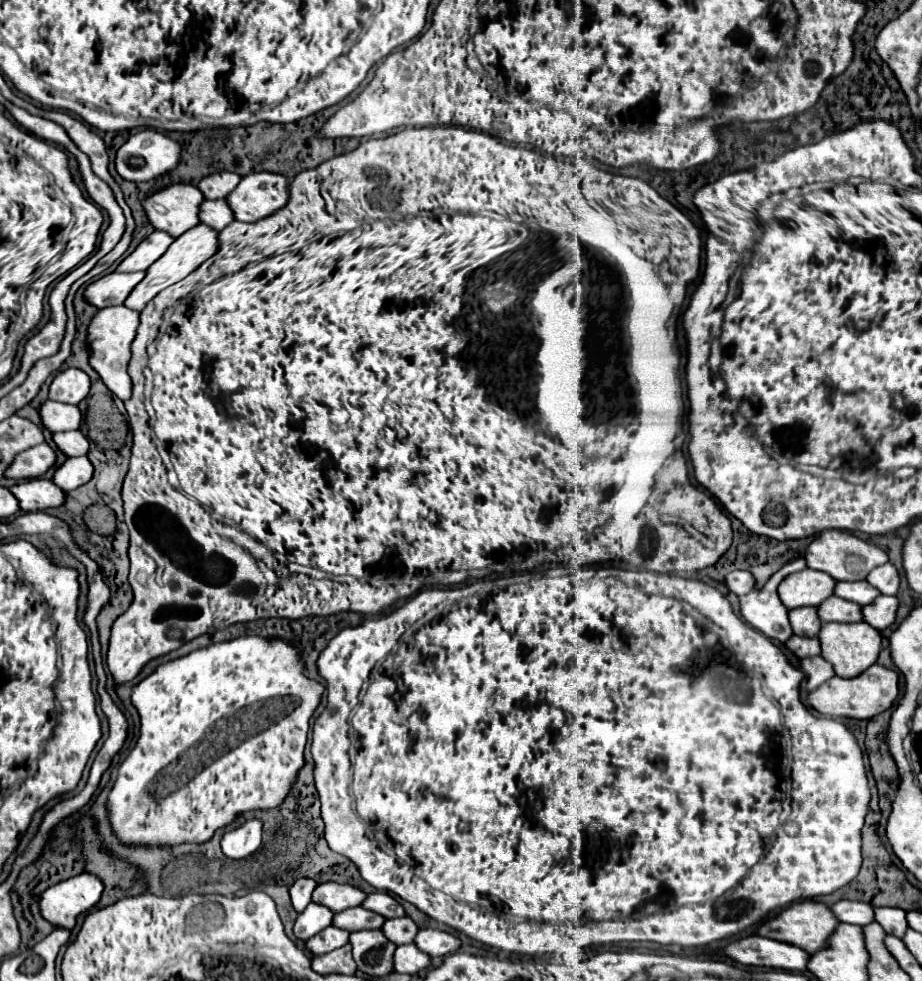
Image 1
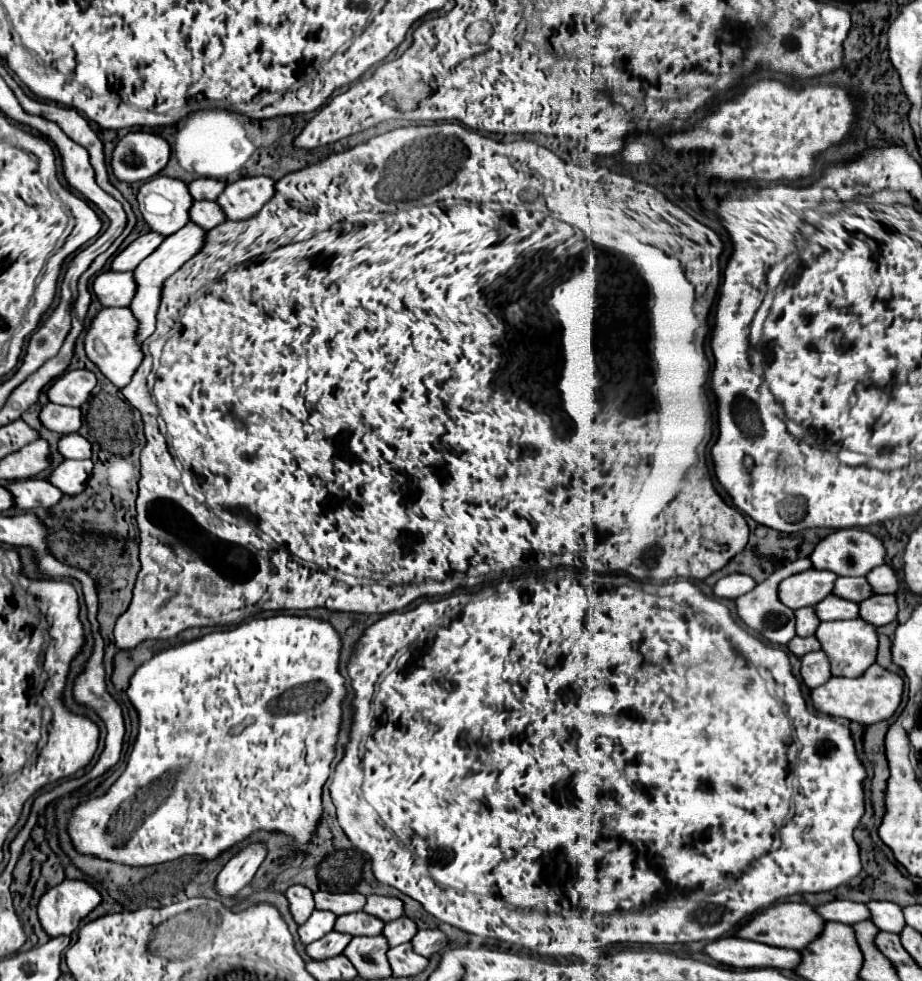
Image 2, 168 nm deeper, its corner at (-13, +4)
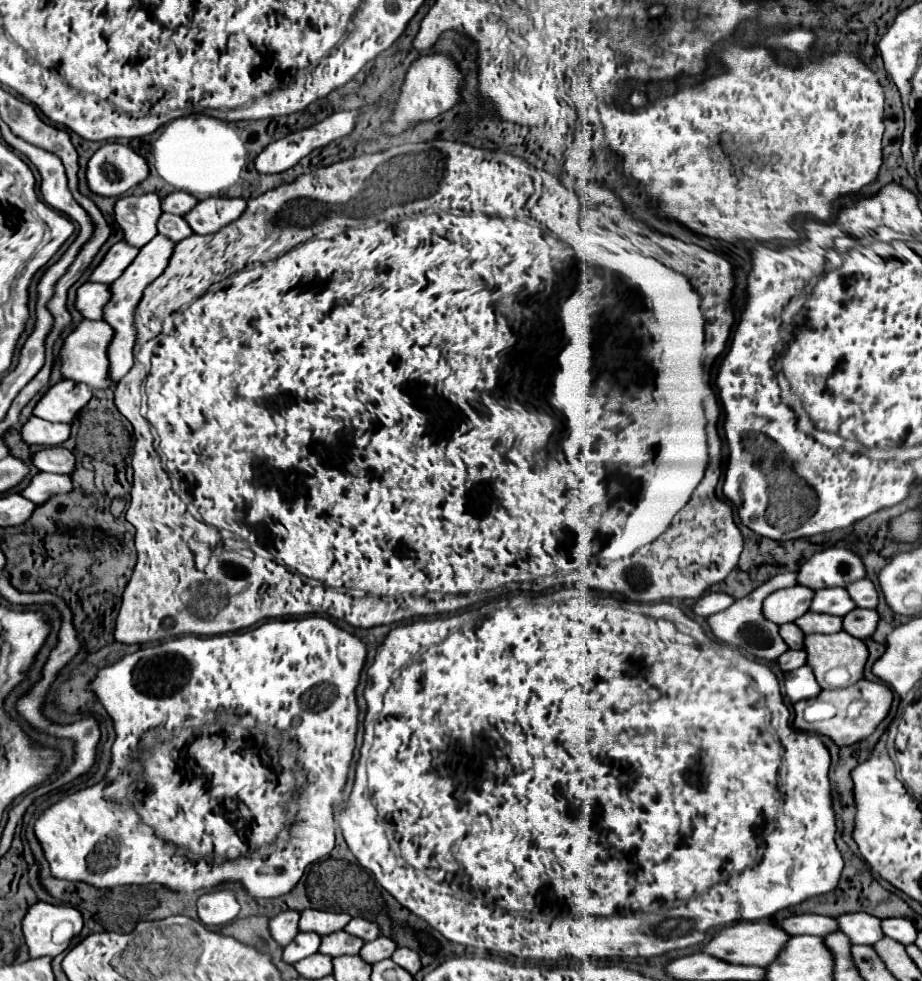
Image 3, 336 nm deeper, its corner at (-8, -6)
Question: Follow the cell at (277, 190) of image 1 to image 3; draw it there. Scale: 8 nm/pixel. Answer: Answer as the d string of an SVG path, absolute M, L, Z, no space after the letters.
M210 197L200 201L190 213L184 215L184 219L198 235L216 233L240 219L246 211L246 203L248 201L244 197Z

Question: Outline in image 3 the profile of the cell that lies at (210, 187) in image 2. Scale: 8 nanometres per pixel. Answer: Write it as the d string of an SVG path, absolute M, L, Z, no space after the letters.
M174 191L162 201L162 211L174 213L174 215L186 215L188 211L192 211L192 207L196 207L196 203L198 203L196 197L188 195L184 191Z

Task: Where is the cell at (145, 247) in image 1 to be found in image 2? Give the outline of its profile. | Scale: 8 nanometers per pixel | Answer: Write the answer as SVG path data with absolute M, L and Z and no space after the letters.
M145 233L141 237L137 237L129 247L125 247L121 253L117 253L111 259L111 269L113 271L133 271L149 253L153 253L153 249L157 249L157 245L161 245L161 235L159 233Z

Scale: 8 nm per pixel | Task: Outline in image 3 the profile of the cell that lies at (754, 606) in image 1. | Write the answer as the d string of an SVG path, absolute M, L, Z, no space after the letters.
M796 571L780 573L780 575L772 577L772 579L768 579L766 583L762 583L760 587L756 587L750 595L734 601L728 609L724 609L724 611L708 617L708 623L710 623L712 631L714 631L714 635L716 635L720 641L724 641L724 643L728 643L728 645L734 645L734 647L738 647L738 649L744 649L746 653L750 653L750 655L754 655L754 657L758 657L758 659L768 659L768 661L778 659L784 651L788 651L788 645L784 643L784 639L780 639L780 627L764 617L764 613L762 613L762 601L764 601L772 591L784 589L786 585L790 585L790 587L796 585Z

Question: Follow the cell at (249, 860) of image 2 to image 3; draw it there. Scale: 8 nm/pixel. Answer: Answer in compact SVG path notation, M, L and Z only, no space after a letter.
M232 889L210 891L198 899L198 917L208 927L218 927L234 921L238 917L238 911L240 903Z

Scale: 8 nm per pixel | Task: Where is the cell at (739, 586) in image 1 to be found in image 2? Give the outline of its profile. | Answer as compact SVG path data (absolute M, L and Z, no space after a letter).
M733 573L715 583L713 595L719 599L737 599L743 593L749 593L753 587L755 587L755 581L749 575Z

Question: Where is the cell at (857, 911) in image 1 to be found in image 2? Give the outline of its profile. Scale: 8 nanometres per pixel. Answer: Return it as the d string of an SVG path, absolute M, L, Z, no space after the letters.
M845 899L823 903L823 905L815 907L815 911L825 921L837 921L837 923L845 923L845 925L853 925L857 921L869 919L869 909L865 909L863 903L845 901Z

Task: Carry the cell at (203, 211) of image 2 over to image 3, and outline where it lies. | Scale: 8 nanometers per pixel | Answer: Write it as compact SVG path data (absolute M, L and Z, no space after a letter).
M164 213L158 221L158 231L162 235L168 235L172 241L180 241L186 239L188 235L194 235L192 227L188 227L186 219L182 219L182 215L172 215L172 213Z

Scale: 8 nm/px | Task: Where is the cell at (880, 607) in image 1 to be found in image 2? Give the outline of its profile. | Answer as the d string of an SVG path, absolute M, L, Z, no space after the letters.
M871 595L859 603L859 617L873 627L887 625L897 615L895 595Z

